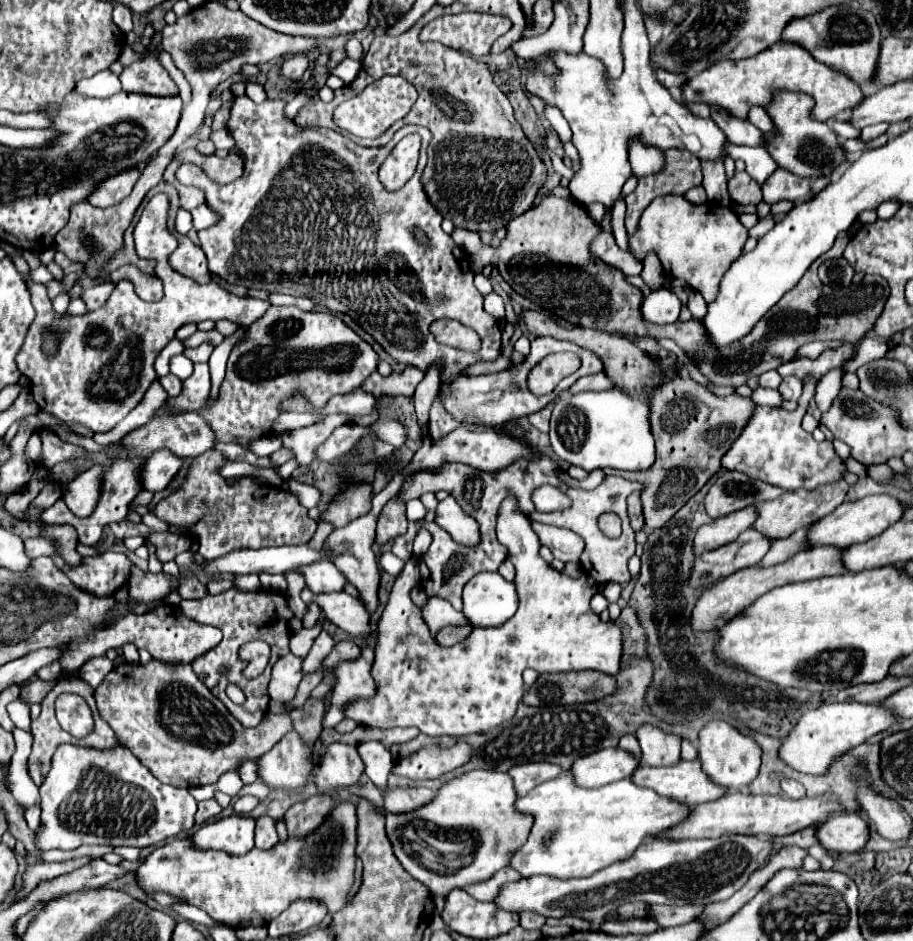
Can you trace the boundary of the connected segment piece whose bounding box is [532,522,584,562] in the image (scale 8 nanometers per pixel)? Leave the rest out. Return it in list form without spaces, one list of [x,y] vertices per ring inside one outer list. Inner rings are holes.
[[[532,522],[532,530],[538,534],[540,542],[552,550],[554,558],[564,562],[580,560],[580,554],[584,550],[584,540],[576,532],[562,530],[556,526],[546,526],[540,522]]]

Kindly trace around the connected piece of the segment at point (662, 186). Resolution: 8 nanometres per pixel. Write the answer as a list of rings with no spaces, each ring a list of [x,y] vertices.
[[[664,150],[664,170],[660,170],[660,174],[650,174],[644,178],[638,178],[638,186],[632,194],[628,194],[626,204],[628,204],[628,211],[625,217],[625,227],[627,234],[632,234],[636,230],[636,222],[642,214],[642,210],[656,198],[656,196],[666,196],[666,194],[684,194],[694,186],[700,186],[703,176],[701,172],[701,161],[694,156],[688,154],[688,150]]]

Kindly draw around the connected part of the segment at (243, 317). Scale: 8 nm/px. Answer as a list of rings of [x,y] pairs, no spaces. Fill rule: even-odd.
[[[20,252],[8,254],[8,258],[14,260],[16,270],[20,270],[20,276],[24,276],[32,306],[36,310],[36,318],[32,326],[28,328],[26,342],[16,358],[18,368],[24,376],[28,376],[32,384],[32,394],[36,404],[42,410],[48,410],[50,414],[66,420],[82,422],[96,432],[108,432],[112,430],[120,420],[126,418],[126,414],[142,400],[148,386],[158,380],[154,370],[154,360],[160,354],[160,350],[174,338],[176,330],[182,324],[188,322],[202,322],[202,320],[230,320],[238,326],[248,328],[256,318],[260,318],[270,302],[258,300],[252,296],[236,296],[228,290],[224,290],[216,282],[198,284],[192,282],[192,278],[186,278],[170,268],[170,264],[156,264],[154,274],[160,276],[164,284],[164,296],[160,302],[144,302],[134,292],[132,282],[122,280],[116,284],[114,294],[108,298],[108,302],[94,312],[86,312],[82,316],[60,316],[60,328],[66,330],[66,336],[60,344],[60,354],[54,358],[46,358],[42,354],[42,330],[48,324],[56,322],[56,312],[52,308],[52,302],[48,298],[48,290],[44,284],[36,284],[30,280],[30,268]],[[106,368],[120,368],[116,370],[116,382],[120,382],[118,392],[112,392],[108,388],[108,382],[104,382],[102,372]]]

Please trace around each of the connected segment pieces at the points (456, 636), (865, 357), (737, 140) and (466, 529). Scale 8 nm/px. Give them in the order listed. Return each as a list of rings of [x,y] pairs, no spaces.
[[[458,626],[458,628],[444,628],[438,634],[438,642],[440,646],[454,646],[458,642],[462,642],[464,638],[468,638],[468,634],[472,632],[472,628],[468,626]]]
[[[865,337],[859,345],[856,357],[845,366],[846,372],[856,372],[861,366],[872,360],[883,358],[888,351],[888,345]]]
[[[710,106],[712,120],[720,130],[724,130],[726,138],[734,144],[744,144],[744,146],[762,146],[762,132],[752,126],[748,120],[732,118],[732,114],[724,114],[724,110],[716,110],[716,106]]]
[[[452,496],[438,502],[434,522],[438,526],[442,526],[458,544],[476,546],[476,542],[480,540],[478,522],[474,522],[474,518],[466,516]]]

